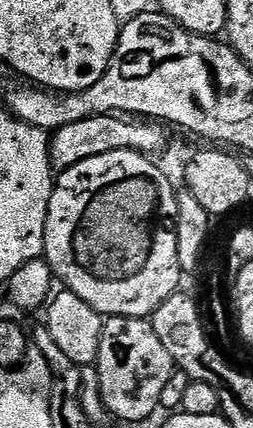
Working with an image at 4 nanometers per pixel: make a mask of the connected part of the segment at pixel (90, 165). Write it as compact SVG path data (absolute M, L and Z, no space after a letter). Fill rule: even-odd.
M135 150L108 152L82 160L56 177L55 190L49 200L43 258L51 267L52 275L58 281L60 278L68 291L76 293L107 318L150 319L155 310L180 289L179 281L185 278L177 260L177 190L171 187L162 168L150 160L146 153Z

